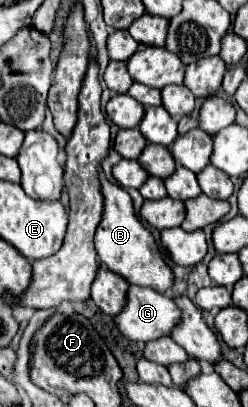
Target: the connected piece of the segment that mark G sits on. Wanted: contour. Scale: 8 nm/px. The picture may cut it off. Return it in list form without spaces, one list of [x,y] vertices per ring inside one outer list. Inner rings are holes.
[[[130,286],[128,290],[128,302],[126,308],[122,310],[122,314],[116,316],[116,326],[118,330],[132,342],[152,342],[156,338],[164,338],[170,336],[172,330],[180,324],[182,320],[182,312],[176,306],[176,302],[166,296],[166,294],[158,294],[152,288],[140,288],[140,286]]]

